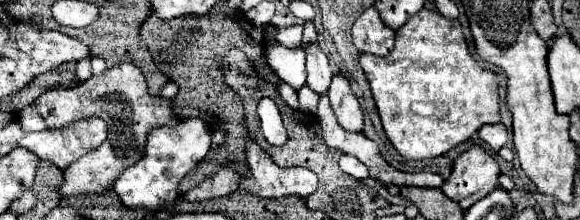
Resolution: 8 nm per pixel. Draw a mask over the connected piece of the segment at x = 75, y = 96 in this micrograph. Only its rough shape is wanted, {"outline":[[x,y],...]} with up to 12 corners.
{"outline":[[130,63],[34,101],[48,129],[86,117],[106,141],[64,171],[62,197],[112,187],[148,131],[178,123]]}

